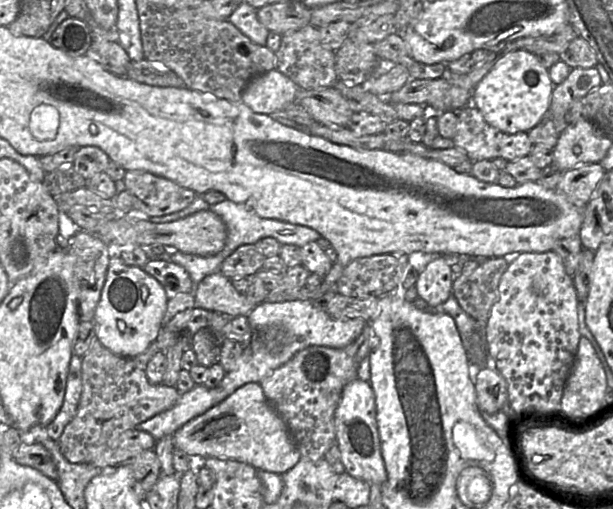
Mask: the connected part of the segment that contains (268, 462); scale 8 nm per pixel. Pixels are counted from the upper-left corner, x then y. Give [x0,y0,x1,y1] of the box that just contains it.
[173,383,301,475]

